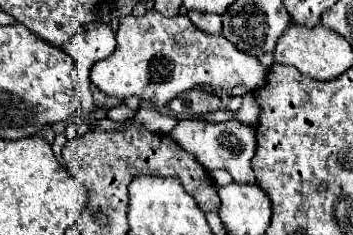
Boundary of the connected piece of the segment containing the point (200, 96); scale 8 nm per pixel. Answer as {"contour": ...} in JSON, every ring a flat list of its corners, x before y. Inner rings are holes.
{"contour":[[194,87,192,91,184,91,184,95,172,99,168,107,172,113,180,117,194,117,194,115,218,111,220,99,216,99,216,95,208,95,208,91,200,91,200,87]]}

